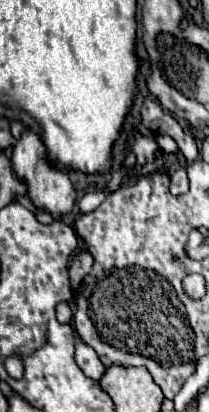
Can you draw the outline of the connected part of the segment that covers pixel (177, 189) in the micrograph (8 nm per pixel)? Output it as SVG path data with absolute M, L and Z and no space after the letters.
M183 168L178 169L171 177L170 192L173 195L179 195L189 186L189 180L186 170Z

